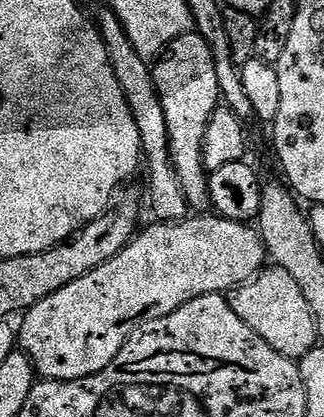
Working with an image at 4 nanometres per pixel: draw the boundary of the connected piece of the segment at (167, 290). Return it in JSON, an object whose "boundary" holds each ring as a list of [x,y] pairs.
{"boundary":[[[211,212],[204,218],[195,217],[188,216],[183,222],[151,224],[144,234],[136,233],[117,256],[81,276],[81,280],[65,284],[65,288],[53,292],[22,315],[23,323],[17,326],[17,346],[29,356],[40,379],[72,382],[93,376],[117,357],[132,332],[139,329],[148,316],[164,318],[195,298],[230,292],[264,269],[265,247],[258,229]]]}

